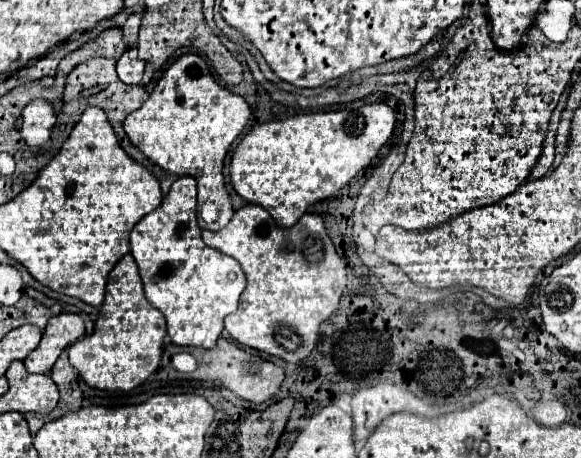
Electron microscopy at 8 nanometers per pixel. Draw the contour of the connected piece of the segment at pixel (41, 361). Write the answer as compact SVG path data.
M60 313L52 317L44 329L38 349L34 349L24 359L26 369L30 373L48 373L54 367L56 359L60 357L62 349L74 345L82 337L84 337L84 321L80 315Z

